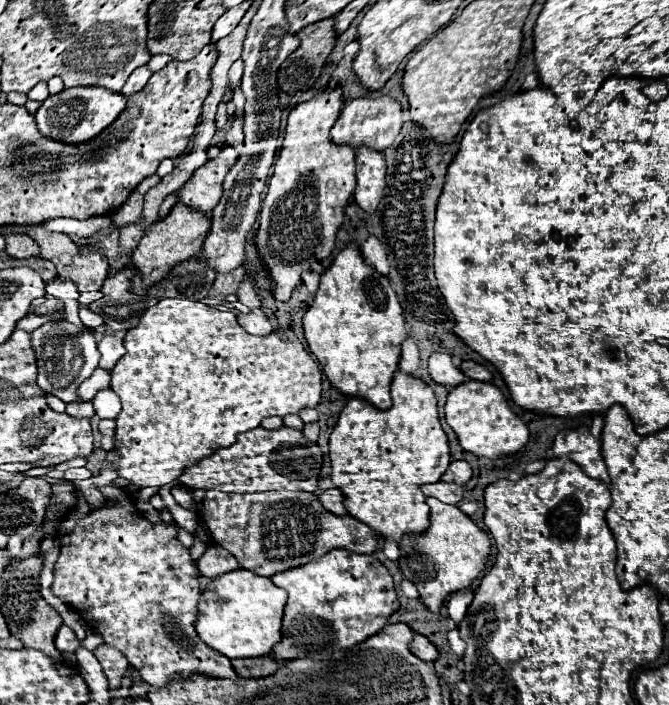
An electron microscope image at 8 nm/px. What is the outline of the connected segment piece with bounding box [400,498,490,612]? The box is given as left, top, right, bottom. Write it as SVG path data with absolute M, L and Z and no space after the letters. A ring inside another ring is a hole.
M428 498L426 502L430 506L430 528L422 536L402 538L400 548L408 554L408 560L400 560L400 570L404 578L416 584L428 610L438 612L450 594L468 588L484 572L486 560L490 558L490 538L458 506L448 506L436 498ZM430 566L436 572L428 572Z

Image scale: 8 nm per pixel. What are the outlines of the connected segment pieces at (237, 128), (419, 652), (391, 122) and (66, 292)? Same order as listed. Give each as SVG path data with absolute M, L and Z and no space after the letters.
M242 114L234 116L234 122L232 122L232 126L228 128L228 132L226 132L226 142L228 142L230 146L236 146L236 144L242 142L242 138L244 138L244 134L242 134L242 124L244 124Z
M414 634L412 642L410 642L410 652L416 654L420 660L424 662L434 662L438 658L438 650L434 648L434 644L422 636L422 634Z
M390 96L356 98L356 100L344 104L342 114L330 132L330 140L338 146L340 144L348 144L352 148L368 146L376 152L384 152L394 142L394 138L398 136L402 124L404 124L402 122L402 106L396 100L392 100Z
M52 280L50 284L46 284L46 292L54 298L60 298L60 300L66 300L66 298L78 298L80 292L76 290L76 284L70 282L70 280Z

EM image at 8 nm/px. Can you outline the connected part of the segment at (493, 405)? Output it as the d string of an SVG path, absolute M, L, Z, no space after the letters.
M466 380L458 388L452 388L446 400L446 422L456 432L460 446L474 456L510 456L522 450L530 438L528 426L512 412L504 394L490 382Z

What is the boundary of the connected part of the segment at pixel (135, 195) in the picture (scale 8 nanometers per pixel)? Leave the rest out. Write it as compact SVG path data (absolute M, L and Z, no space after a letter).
M132 192L130 198L122 204L122 208L118 208L118 212L112 214L112 222L122 228L126 224L134 224L142 220L142 194L140 192Z

